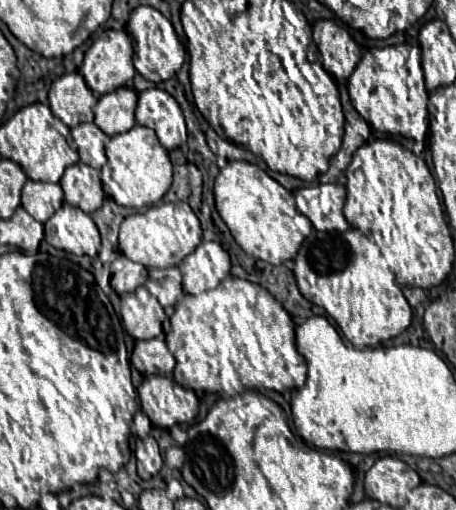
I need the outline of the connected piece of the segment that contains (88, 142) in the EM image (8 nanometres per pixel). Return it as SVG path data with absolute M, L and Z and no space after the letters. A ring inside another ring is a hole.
M82 123L74 127L67 137L68 144L80 153L80 163L86 163L94 169L100 169L106 163L104 145L108 137L94 123Z

